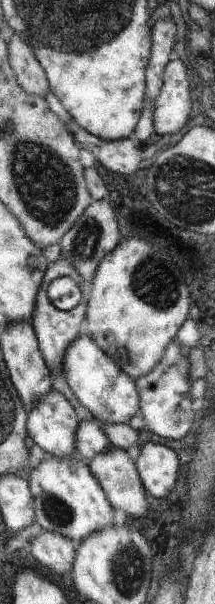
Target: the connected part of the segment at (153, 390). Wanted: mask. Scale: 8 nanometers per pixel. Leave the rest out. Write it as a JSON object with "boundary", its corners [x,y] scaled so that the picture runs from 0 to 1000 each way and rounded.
{"boundary":[[[819,560],[795,561],[772,581],[758,581],[758,593],[674,624],[647,624],[633,636],[651,651],[656,687],[674,700],[674,710],[740,724],[833,730],[870,720],[888,707],[888,680],[879,671],[879,637],[860,631],[860,611],[879,594],[860,594],[860,584],[833,578]]]}

